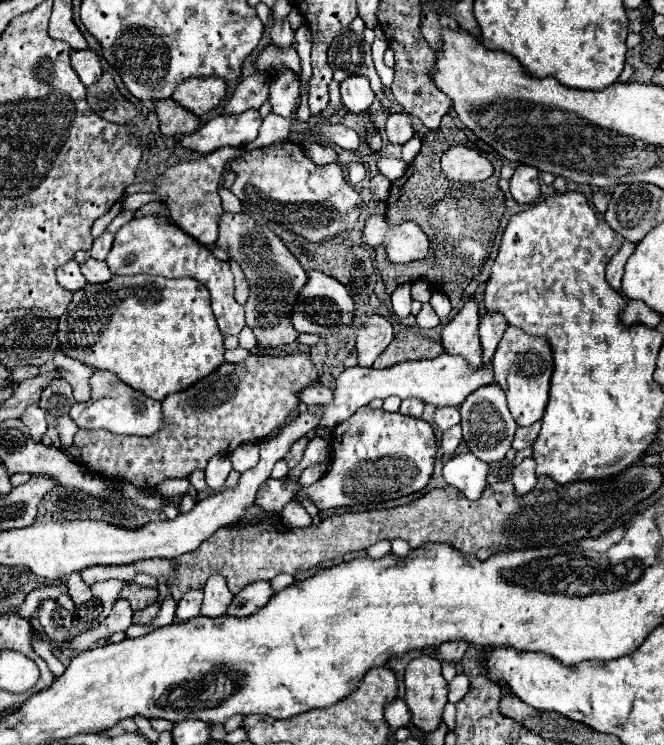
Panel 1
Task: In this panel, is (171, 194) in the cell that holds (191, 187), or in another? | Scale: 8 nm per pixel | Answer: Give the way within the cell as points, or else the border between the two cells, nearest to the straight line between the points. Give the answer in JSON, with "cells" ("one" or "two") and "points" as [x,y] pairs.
{"cells":"one","points":[[184,198]]}

